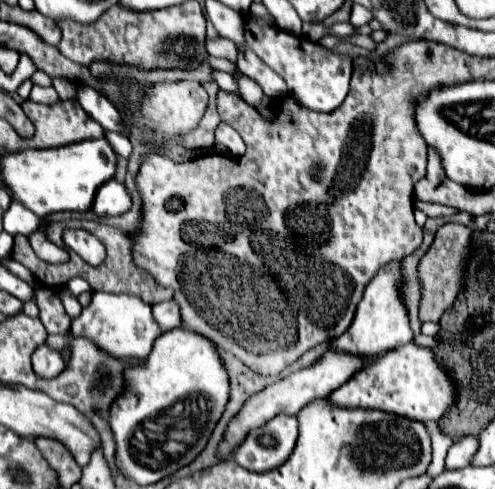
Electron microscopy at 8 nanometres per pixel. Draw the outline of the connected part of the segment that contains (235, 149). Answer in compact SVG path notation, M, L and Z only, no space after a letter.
M223 122L215 130L215 144L225 144L233 156L241 156L245 152L245 144L243 144L241 136Z

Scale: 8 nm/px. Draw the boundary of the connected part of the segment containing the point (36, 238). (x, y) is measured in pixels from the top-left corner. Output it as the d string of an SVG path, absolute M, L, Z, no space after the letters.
M39 226L33 234L27 236L31 242L31 248L35 250L35 254L45 262L51 264L64 263L69 260L69 254L66 249L60 248L49 241L45 236L45 226Z

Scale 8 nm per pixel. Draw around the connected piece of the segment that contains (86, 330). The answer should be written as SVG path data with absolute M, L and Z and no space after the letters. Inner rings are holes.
M95 292L91 304L83 308L83 312L71 322L71 336L87 338L93 344L97 344L97 348L101 348L105 354L119 358L123 362L131 358L139 358L139 360L147 358L153 348L153 340L159 334L161 330L151 316L151 306L141 302L137 296L129 296L129 294Z

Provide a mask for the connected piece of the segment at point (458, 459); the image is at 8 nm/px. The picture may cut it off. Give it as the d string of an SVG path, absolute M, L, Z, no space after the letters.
M465 436L463 440L455 442L449 452L447 452L447 458L445 458L445 466L447 468L463 468L469 464L471 456L475 454L477 450L477 438L475 436Z

